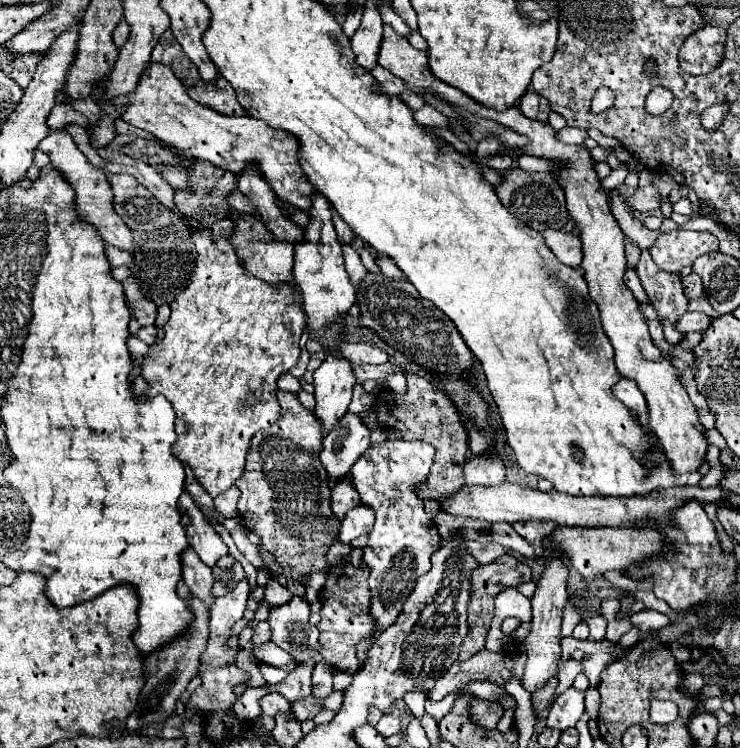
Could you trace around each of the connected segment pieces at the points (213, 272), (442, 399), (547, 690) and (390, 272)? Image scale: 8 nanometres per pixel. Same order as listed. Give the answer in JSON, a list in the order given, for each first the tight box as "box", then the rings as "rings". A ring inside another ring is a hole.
[{"box":[142,218,306,496],"rings":[[[226,218],[204,230],[200,236],[194,236],[198,252],[196,266],[184,292],[170,304],[172,316],[166,322],[164,340],[148,350],[142,366],[142,376],[150,382],[146,396],[164,394],[176,412],[178,440],[174,444],[174,456],[190,464],[198,482],[210,496],[220,494],[240,478],[252,436],[280,420],[276,382],[284,372],[296,366],[300,356],[298,340],[306,328],[306,312],[298,286],[270,286],[254,278],[230,244],[232,232],[234,220]]]},{"box":[376,372,468,498],"rings":[[[406,372],[408,380],[408,392],[404,396],[396,396],[392,390],[380,390],[378,400],[376,400],[376,414],[378,420],[390,428],[398,428],[402,432],[404,440],[422,440],[428,442],[436,448],[436,458],[434,466],[430,468],[428,478],[418,486],[420,488],[420,498],[448,498],[464,486],[464,474],[462,474],[462,464],[468,454],[468,434],[462,424],[462,418],[456,410],[456,404],[448,400],[448,394],[444,390],[436,390],[432,382],[428,382],[424,376],[416,372]]]},{"box":[532,676,558,714],"rings":[[[552,676],[552,680],[548,680],[540,690],[536,690],[536,694],[532,694],[532,706],[534,706],[534,714],[542,714],[544,710],[548,710],[550,700],[554,696],[554,688],[558,684],[558,676]]]},{"box":[376,258,404,279],"rings":[[[377,258],[376,263],[380,268],[381,273],[392,279],[404,278],[403,272],[396,266],[396,264],[389,258]]]}]

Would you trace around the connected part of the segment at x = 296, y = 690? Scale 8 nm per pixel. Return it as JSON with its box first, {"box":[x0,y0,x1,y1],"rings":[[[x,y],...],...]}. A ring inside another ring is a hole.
{"box":[270,660,314,702],"rings":[[[314,660],[298,664],[298,668],[292,674],[288,674],[284,682],[280,682],[278,686],[270,686],[270,688],[274,692],[280,692],[288,702],[308,698],[312,692],[312,670],[304,670],[304,666],[314,666]]]}

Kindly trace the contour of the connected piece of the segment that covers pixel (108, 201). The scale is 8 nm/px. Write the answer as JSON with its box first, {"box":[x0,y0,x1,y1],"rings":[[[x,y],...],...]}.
{"box":[38,130,136,254],"rings":[[[50,130],[48,136],[40,142],[38,146],[52,162],[52,166],[56,170],[60,170],[64,174],[64,178],[72,184],[72,188],[76,190],[76,208],[80,212],[80,216],[94,224],[102,236],[104,242],[120,248],[120,250],[126,250],[130,254],[136,252],[136,246],[134,246],[134,238],[132,238],[132,230],[128,230],[128,226],[124,224],[124,220],[114,212],[114,206],[112,206],[112,188],[108,186],[108,180],[106,180],[106,172],[100,170],[100,168],[94,168],[88,158],[78,150],[78,146],[74,144],[72,136],[64,130]]]}

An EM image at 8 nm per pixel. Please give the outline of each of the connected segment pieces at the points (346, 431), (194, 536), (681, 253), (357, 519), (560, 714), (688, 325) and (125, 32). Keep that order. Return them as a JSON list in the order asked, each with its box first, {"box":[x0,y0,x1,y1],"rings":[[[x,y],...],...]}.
[{"box":[320,412,370,480],"rings":[[[346,412],[340,422],[324,438],[320,460],[330,480],[340,480],[348,474],[354,462],[370,446],[370,430],[354,412]]]},{"box":[178,492,228,568],"rings":[[[184,492],[178,500],[182,512],[190,518],[190,524],[186,526],[186,538],[188,544],[196,550],[200,560],[208,564],[210,568],[216,566],[216,562],[228,554],[228,546],[222,542],[216,528],[210,524],[210,518],[202,514],[202,510],[196,506],[192,496]]]},{"box":[650,229,719,272],"rings":[[[679,229],[660,234],[650,248],[654,262],[666,272],[678,272],[684,266],[692,266],[702,254],[719,250],[718,239],[708,231]]]},{"box":[340,506,374,542],"rings":[[[356,506],[352,510],[348,510],[348,514],[342,520],[342,530],[340,530],[340,540],[342,542],[352,542],[354,538],[362,536],[362,534],[370,534],[372,532],[372,522],[374,522],[374,514],[372,510],[368,510],[368,506]]]},{"box":[546,686,584,732],"rings":[[[570,686],[564,694],[560,694],[552,702],[546,718],[546,726],[562,732],[574,728],[582,714],[584,714],[584,690],[576,690]]]},{"box":[676,312,714,332],"rings":[[[686,312],[680,318],[680,322],[676,324],[676,328],[680,332],[694,332],[694,330],[704,332],[704,330],[708,330],[708,326],[712,326],[712,322],[714,320],[710,316],[706,316],[704,312]]]},{"box":[112,20,130,48],"rings":[[[122,20],[122,22],[116,26],[114,34],[112,34],[114,44],[116,44],[118,48],[122,48],[122,46],[124,46],[124,42],[128,42],[128,36],[130,36],[130,26],[128,26],[128,24]]]}]

